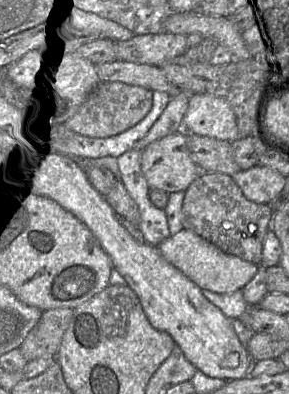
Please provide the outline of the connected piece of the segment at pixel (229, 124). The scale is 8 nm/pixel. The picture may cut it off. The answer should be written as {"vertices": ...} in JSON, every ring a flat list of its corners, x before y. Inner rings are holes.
{"vertices":[[192,94,183,120,183,130,189,134,208,136,233,142,240,138,235,113,222,96,213,94]]}

